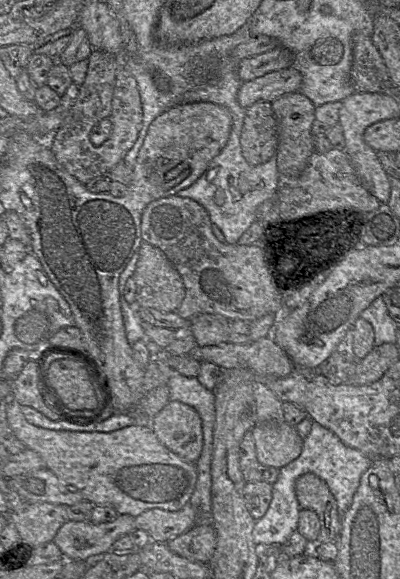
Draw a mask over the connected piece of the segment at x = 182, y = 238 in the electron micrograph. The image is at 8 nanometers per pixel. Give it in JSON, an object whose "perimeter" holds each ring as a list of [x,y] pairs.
{"perimeter":[[[178,195],[155,200],[142,212],[143,242],[162,250],[182,277],[185,297],[177,314],[187,321],[208,313],[252,323],[266,314],[279,313],[285,290],[276,285],[268,252],[258,245],[220,242],[213,233],[212,224],[202,205]]]}

